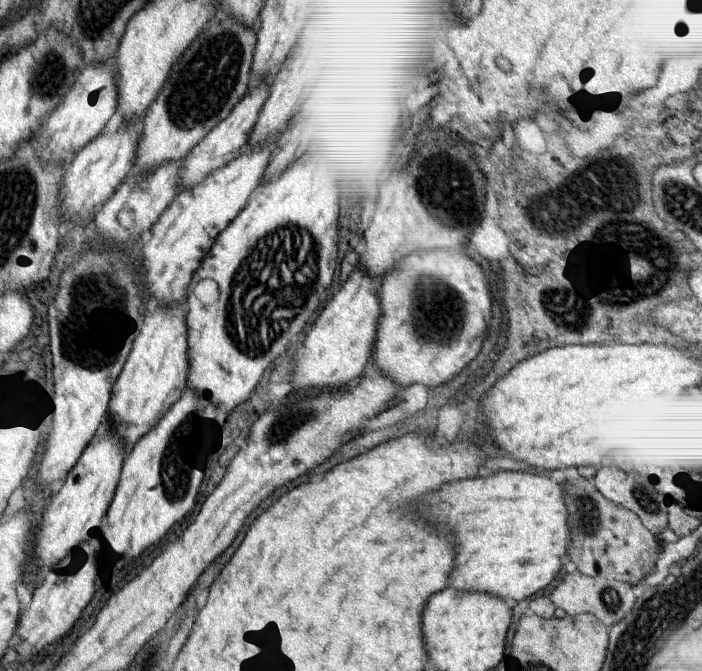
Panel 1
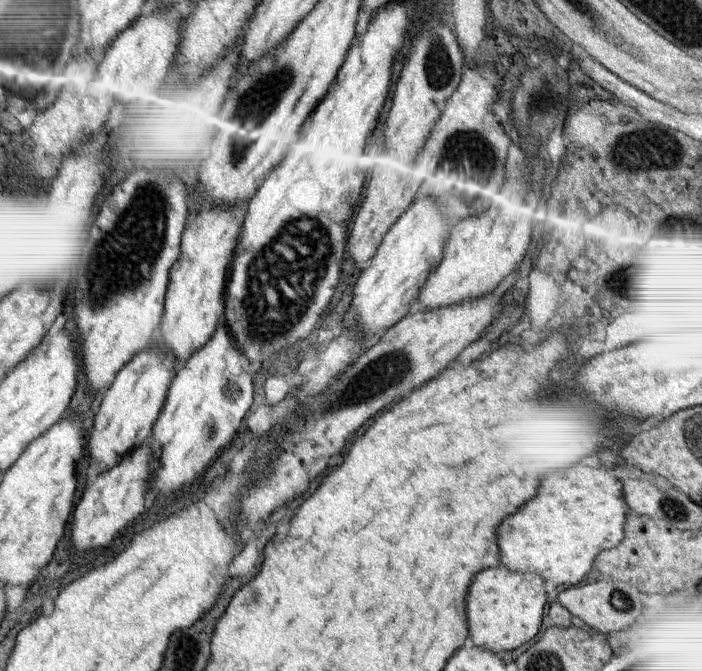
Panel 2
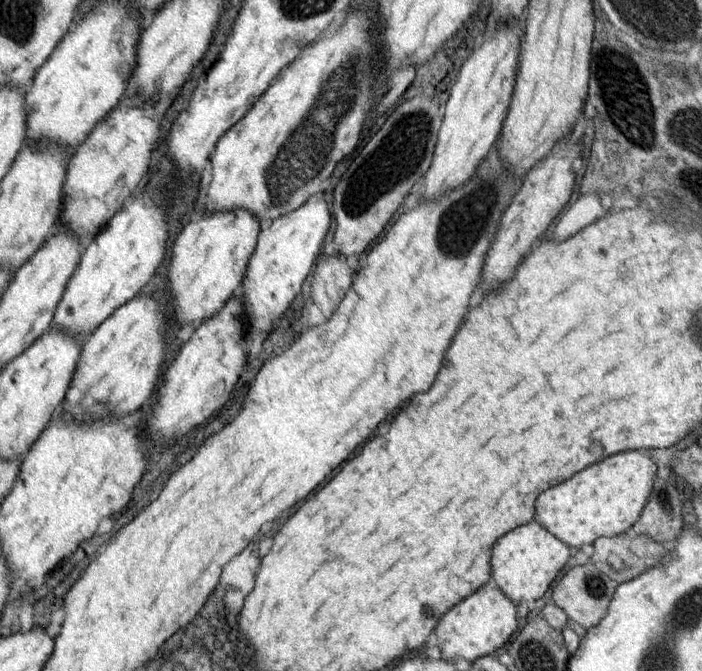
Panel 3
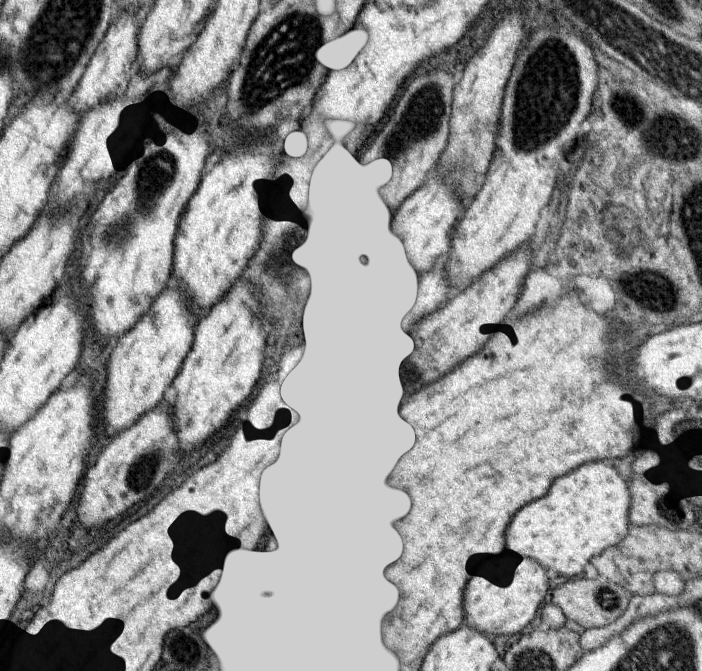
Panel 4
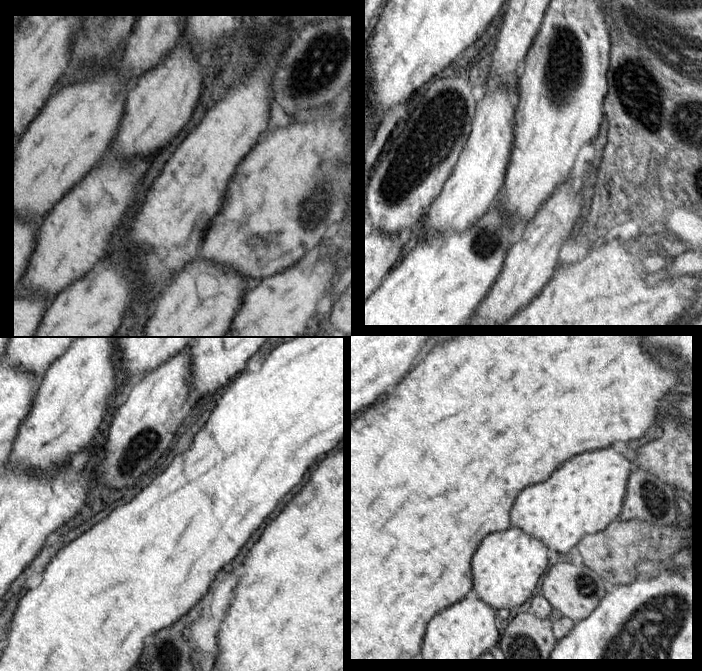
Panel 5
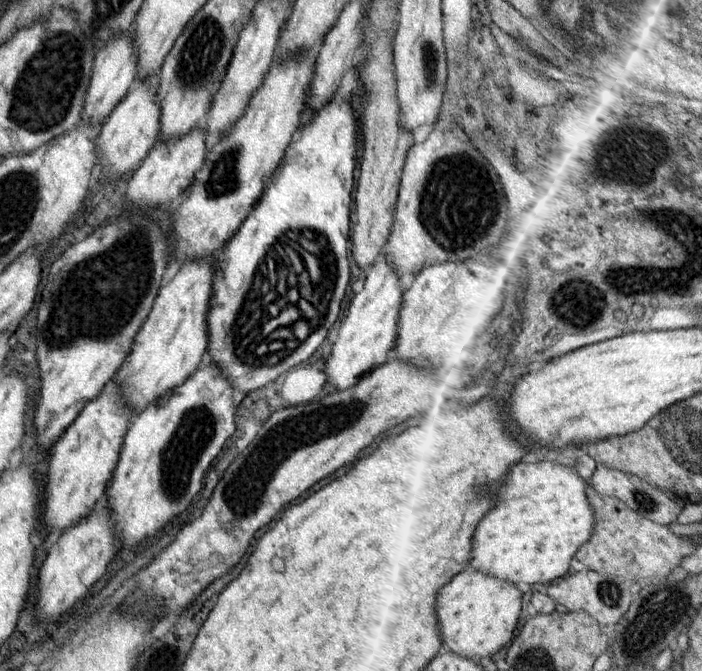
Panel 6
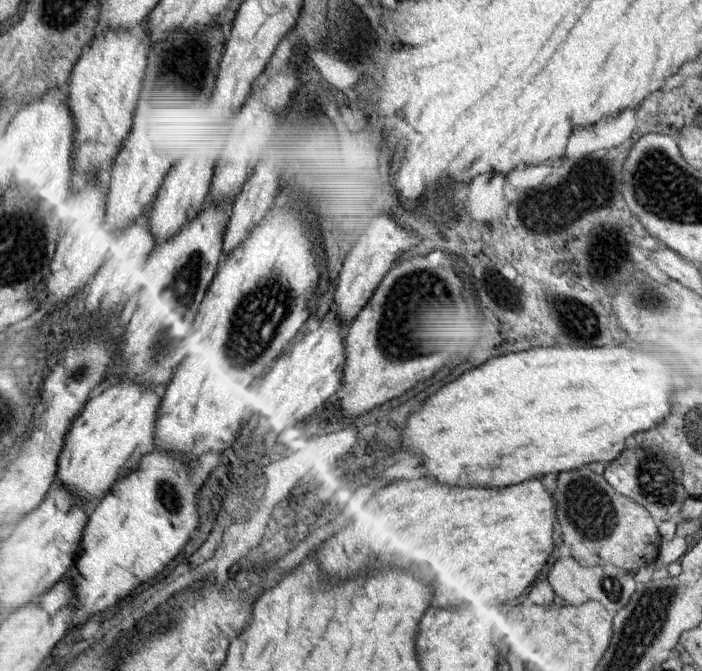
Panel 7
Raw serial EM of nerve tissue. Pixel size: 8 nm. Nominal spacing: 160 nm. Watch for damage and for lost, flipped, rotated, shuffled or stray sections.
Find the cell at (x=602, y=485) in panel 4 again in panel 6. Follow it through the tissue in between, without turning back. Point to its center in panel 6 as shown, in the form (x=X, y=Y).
(x=543, y=513)

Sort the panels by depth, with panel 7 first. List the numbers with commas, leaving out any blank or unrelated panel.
7, 1, 6, 2, 4, 5, 3

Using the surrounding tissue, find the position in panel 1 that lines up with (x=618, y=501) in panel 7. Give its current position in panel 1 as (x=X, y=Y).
(x=609, y=509)

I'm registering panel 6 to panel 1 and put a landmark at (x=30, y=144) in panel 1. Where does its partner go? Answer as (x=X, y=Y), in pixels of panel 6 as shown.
(x=28, y=158)

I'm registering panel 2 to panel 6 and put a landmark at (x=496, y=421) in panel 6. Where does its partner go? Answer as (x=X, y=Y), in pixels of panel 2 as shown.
(x=494, y=412)

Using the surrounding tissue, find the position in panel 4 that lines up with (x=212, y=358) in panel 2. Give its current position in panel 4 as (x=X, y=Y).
(x=211, y=356)

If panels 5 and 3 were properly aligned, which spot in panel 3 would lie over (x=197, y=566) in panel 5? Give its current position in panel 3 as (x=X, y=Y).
(x=209, y=568)

